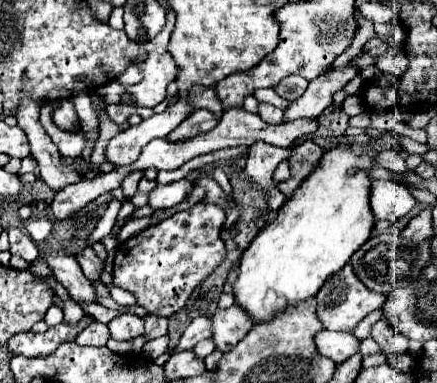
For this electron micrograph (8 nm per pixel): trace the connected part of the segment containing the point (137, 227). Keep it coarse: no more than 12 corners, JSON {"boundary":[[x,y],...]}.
{"boundary":[[150,217],[129,219],[119,232],[126,242],[154,221]]}

